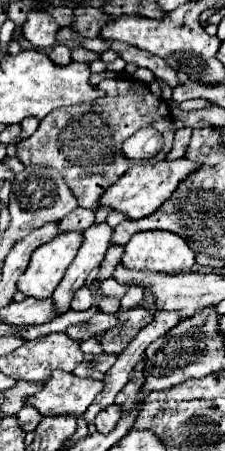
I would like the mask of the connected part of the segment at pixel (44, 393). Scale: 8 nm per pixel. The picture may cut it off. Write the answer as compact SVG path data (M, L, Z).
M54 370L50 380L24 404L34 406L42 416L82 416L102 390L102 380L78 378L72 372Z

